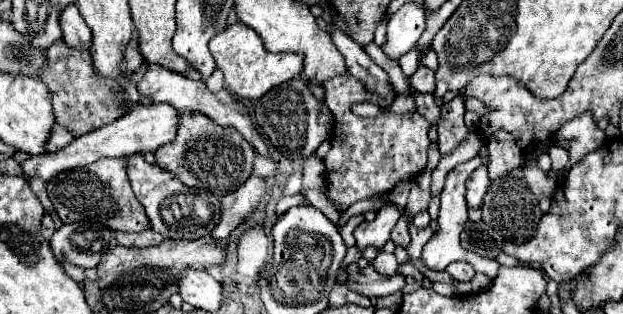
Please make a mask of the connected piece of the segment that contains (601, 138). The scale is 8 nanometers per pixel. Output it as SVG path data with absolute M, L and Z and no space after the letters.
M585 113L583 117L571 119L567 125L563 125L557 133L557 141L569 149L569 165L561 171L561 177L567 175L575 159L579 159L583 153L589 153L605 143L605 133L597 127L595 117L591 113Z

